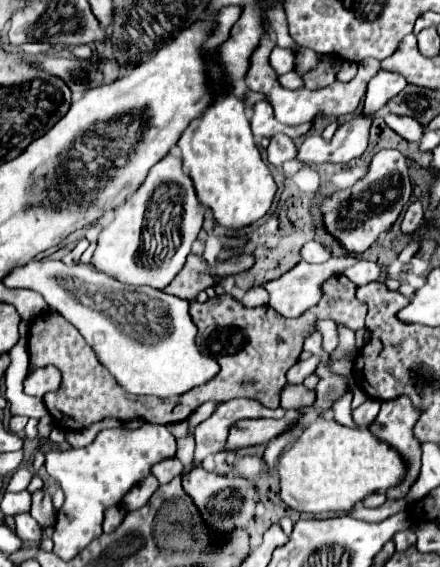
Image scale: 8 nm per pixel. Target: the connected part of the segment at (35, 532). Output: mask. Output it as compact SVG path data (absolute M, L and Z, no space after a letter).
M18 514L16 516L16 534L26 542L40 542L42 528L30 514Z

